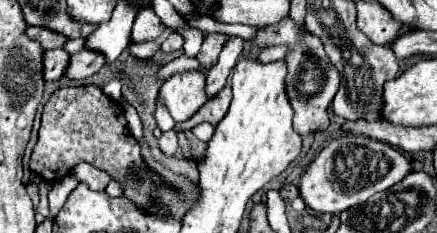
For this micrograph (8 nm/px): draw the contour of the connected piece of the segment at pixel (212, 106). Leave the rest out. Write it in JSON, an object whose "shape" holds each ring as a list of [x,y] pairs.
{"shape":[[[230,86],[222,88],[216,96],[208,98],[208,102],[184,124],[178,124],[176,130],[190,130],[190,126],[196,126],[200,122],[210,122],[212,126],[216,126],[228,112],[228,106],[230,106],[230,100],[232,100],[232,92],[230,92]]]}

